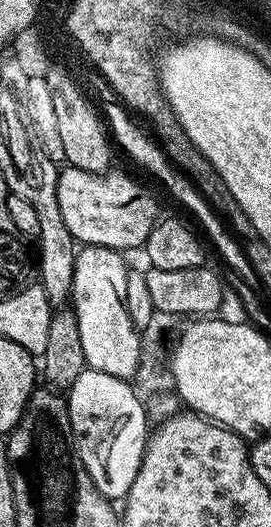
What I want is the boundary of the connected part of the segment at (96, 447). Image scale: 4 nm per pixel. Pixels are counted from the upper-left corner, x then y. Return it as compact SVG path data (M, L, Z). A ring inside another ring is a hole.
M86 368L65 393L75 450L81 463L85 463L85 471L89 471L89 479L93 479L97 491L108 499L126 498L147 449L149 418L145 401L131 390L131 384L122 377Z

